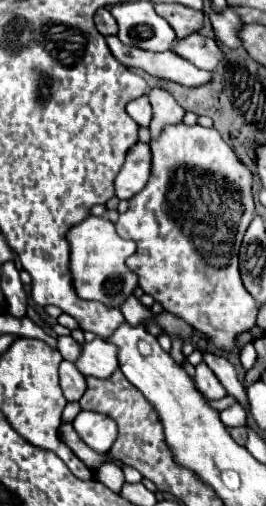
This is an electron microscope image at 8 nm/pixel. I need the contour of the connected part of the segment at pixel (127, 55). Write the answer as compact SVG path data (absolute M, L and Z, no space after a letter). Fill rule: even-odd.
M108 35L106 43L112 51L112 55L126 67L140 67L148 71L154 77L176 81L184 87L200 87L212 81L212 71L202 71L188 59L180 59L174 51L164 53L152 53L152 51L140 51L138 47L128 47L120 43L116 35Z

